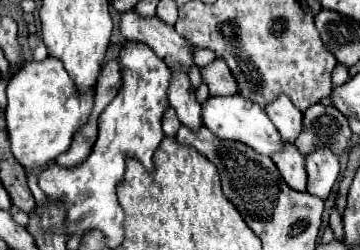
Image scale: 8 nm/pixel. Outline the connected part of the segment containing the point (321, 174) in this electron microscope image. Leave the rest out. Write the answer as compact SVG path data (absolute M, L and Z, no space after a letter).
M317 149L305 157L307 167L307 192L319 199L327 199L333 183L337 181L337 157L329 149Z

